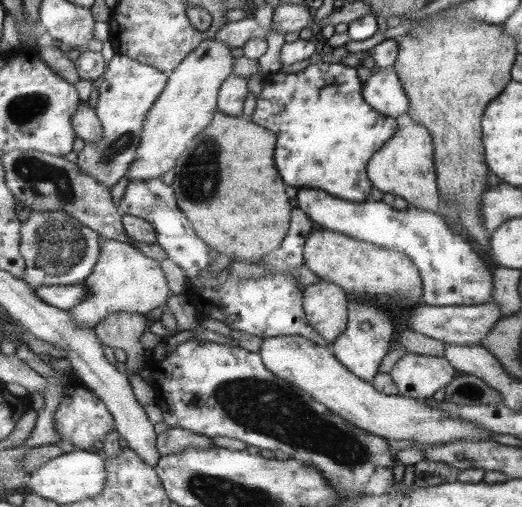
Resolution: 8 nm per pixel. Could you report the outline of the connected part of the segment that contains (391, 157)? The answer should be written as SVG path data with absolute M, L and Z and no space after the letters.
M405 118L395 137L386 143L371 158L368 165L368 178L375 183L376 189L382 193L398 195L411 206L420 210L438 212L442 208L442 199L436 184L434 171L434 146L430 131L423 124L413 123L412 119Z

